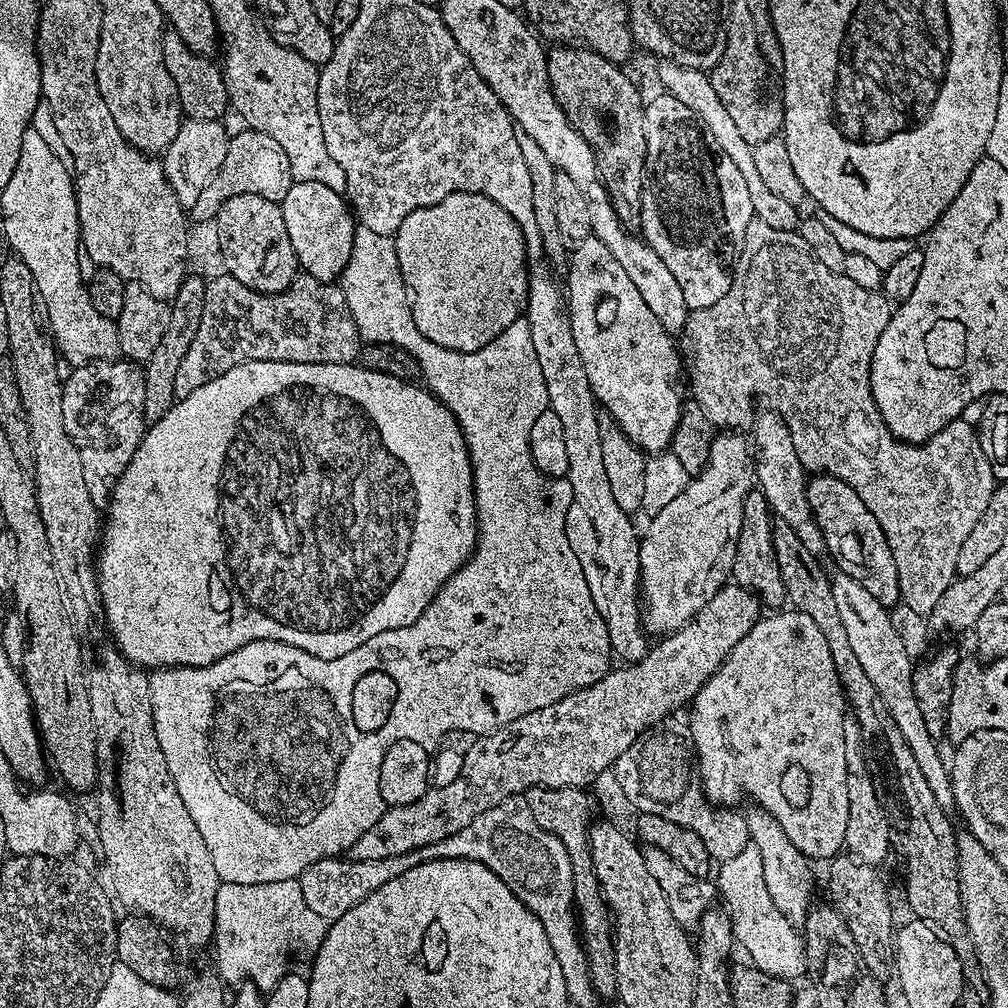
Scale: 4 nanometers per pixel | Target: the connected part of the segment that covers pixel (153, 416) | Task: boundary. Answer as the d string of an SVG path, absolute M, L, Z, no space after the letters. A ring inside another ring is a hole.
M185 282L180 287L180 293L176 295L174 307L170 312L170 323L158 350L154 350L152 357L146 361L146 406L144 415L149 421L157 422L171 410L177 398L174 394L174 378L178 375L178 366L182 366L182 358L186 358L186 350L190 350L190 344L200 332L200 323L204 310L205 285Z

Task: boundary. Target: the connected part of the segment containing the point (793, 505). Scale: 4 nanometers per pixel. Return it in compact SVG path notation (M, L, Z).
M764 410L756 420L756 444L754 440L754 480L777 519L781 519L805 543L806 550L820 556L824 539L821 528L813 517L809 504L806 469L794 450L794 438L786 422L776 412Z

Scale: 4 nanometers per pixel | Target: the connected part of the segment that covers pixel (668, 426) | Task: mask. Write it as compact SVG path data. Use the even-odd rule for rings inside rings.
M594 235L587 236L581 244L575 245L571 249L570 259L566 265L567 272L566 311L568 313L568 320L572 324L574 346L578 346L578 354L582 354L582 366L586 366L586 378L590 378L590 386L596 396L599 407L616 421L617 426L636 443L637 448L648 454L663 453L671 445L672 435L678 426L678 418L680 417L682 407L682 395L680 396L679 390L676 389L676 383L679 382L680 376L682 380L682 356L678 351L677 341L676 344L672 341L673 333L669 329L664 328L662 322L658 322L658 318L654 316L650 306L646 306L646 301L642 298L642 294L638 294L634 282L630 282L630 277L626 275L626 270L622 270L622 266L618 266L618 262L614 262L610 250L606 250L606 246L598 237Z

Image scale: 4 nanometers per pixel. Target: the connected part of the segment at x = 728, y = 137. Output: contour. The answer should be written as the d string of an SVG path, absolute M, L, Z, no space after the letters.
M660 60L657 65L656 76L660 79L661 86L664 87L661 89L667 95L678 98L678 102L683 102L689 110L694 110L694 114L699 116L704 124L704 129L714 138L717 146L726 153L730 158L730 162L734 162L734 166L738 166L738 170L742 174L742 179L746 182L750 193L750 206L752 207L753 217L766 222L766 226L774 226L774 230L795 233L802 219L801 213L796 213L799 212L797 205L785 202L783 198L778 198L778 194L773 194L762 183L758 169L754 166L752 145L746 142L746 138L742 138L738 126L730 119L730 113L726 111L726 106L722 106L722 101L718 99L718 93L714 91L711 75L699 68L678 66L669 60Z

